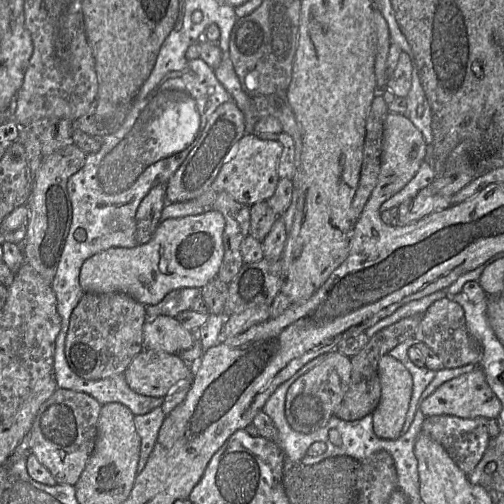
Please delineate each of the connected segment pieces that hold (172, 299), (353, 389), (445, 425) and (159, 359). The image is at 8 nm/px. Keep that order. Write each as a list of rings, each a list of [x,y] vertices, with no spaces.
[[[179,288],[169,292],[158,304],[146,306],[146,316],[154,319],[159,315],[177,317],[189,310],[194,300],[201,297],[200,288]]]
[[[422,315],[403,318],[369,338],[367,344],[351,360],[351,378],[349,388],[334,415],[344,421],[357,421],[373,413],[381,397],[381,385],[378,375],[378,361],[395,346],[413,337]]]
[[[429,416],[422,423],[422,433],[439,443],[454,463],[468,475],[489,446],[488,424],[487,418]]]
[[[145,349],[123,373],[128,386],[138,394],[165,397],[182,381],[193,379],[195,367],[178,354]]]

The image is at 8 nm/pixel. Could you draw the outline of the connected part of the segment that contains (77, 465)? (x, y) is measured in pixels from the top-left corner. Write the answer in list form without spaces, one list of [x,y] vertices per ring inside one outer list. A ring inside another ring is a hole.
[[[61,388],[40,407],[30,431],[30,453],[49,470],[57,484],[77,484],[95,447],[101,408],[92,396]]]

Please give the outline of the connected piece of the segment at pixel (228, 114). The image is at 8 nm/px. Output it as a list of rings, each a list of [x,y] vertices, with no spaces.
[[[233,100],[221,104],[207,119],[205,126],[191,144],[191,149],[179,168],[166,183],[166,201],[184,202],[196,197],[211,188],[221,167],[235,153],[238,141],[245,135],[245,114]]]

